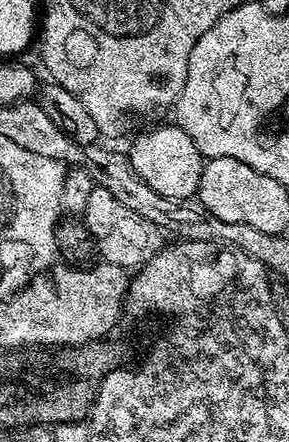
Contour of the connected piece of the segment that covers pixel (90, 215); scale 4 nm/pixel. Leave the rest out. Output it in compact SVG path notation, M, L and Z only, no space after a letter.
M97 185L86 204L82 215L84 227L90 232L92 242L99 257L103 261L125 268L144 266L158 251L166 245L165 231L150 220L138 216L138 212L130 212L118 196L114 196L104 186Z

